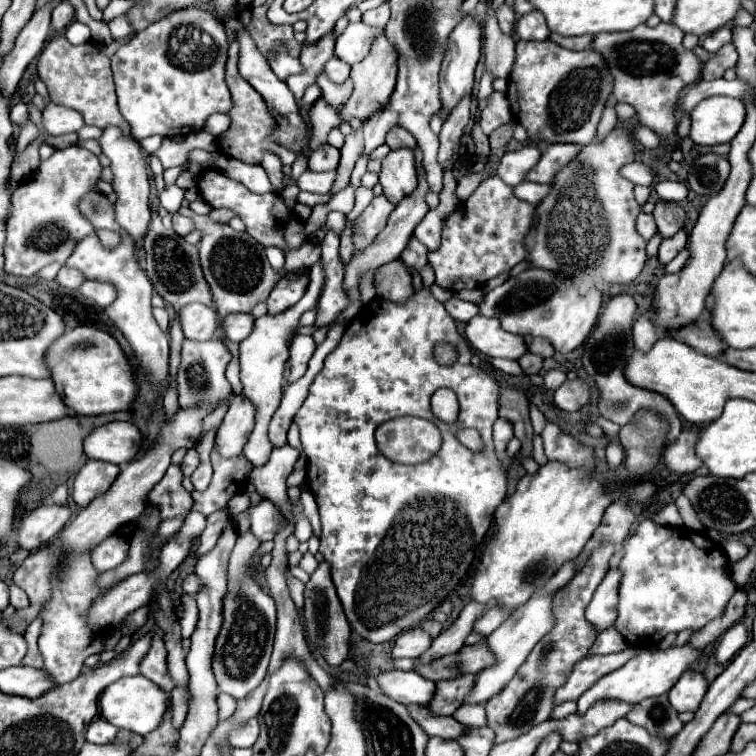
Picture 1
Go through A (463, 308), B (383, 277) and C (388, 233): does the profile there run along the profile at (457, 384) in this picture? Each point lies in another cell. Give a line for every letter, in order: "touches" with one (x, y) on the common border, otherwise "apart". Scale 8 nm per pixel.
A: touches (448, 313)
B: touches (393, 300)
C: touches (356, 313)

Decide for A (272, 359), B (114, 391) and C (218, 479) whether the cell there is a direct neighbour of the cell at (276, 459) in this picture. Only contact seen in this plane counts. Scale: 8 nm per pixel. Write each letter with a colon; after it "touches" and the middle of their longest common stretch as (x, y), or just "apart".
A: touches (267, 460)
B: apart
C: touches (249, 474)

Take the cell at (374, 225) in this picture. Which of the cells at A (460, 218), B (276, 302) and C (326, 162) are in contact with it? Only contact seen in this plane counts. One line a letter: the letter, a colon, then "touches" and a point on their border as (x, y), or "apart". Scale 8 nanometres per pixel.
A: apart
B: apart
C: apart

